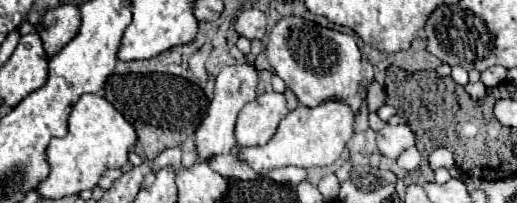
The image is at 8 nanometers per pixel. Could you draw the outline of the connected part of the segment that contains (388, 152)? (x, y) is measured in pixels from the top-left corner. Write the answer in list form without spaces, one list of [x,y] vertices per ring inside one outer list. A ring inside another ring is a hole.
[[[386,123],[380,131],[378,131],[378,149],[384,157],[390,159],[398,159],[400,153],[404,153],[408,147],[414,145],[414,133],[406,123],[400,125],[392,125]]]

